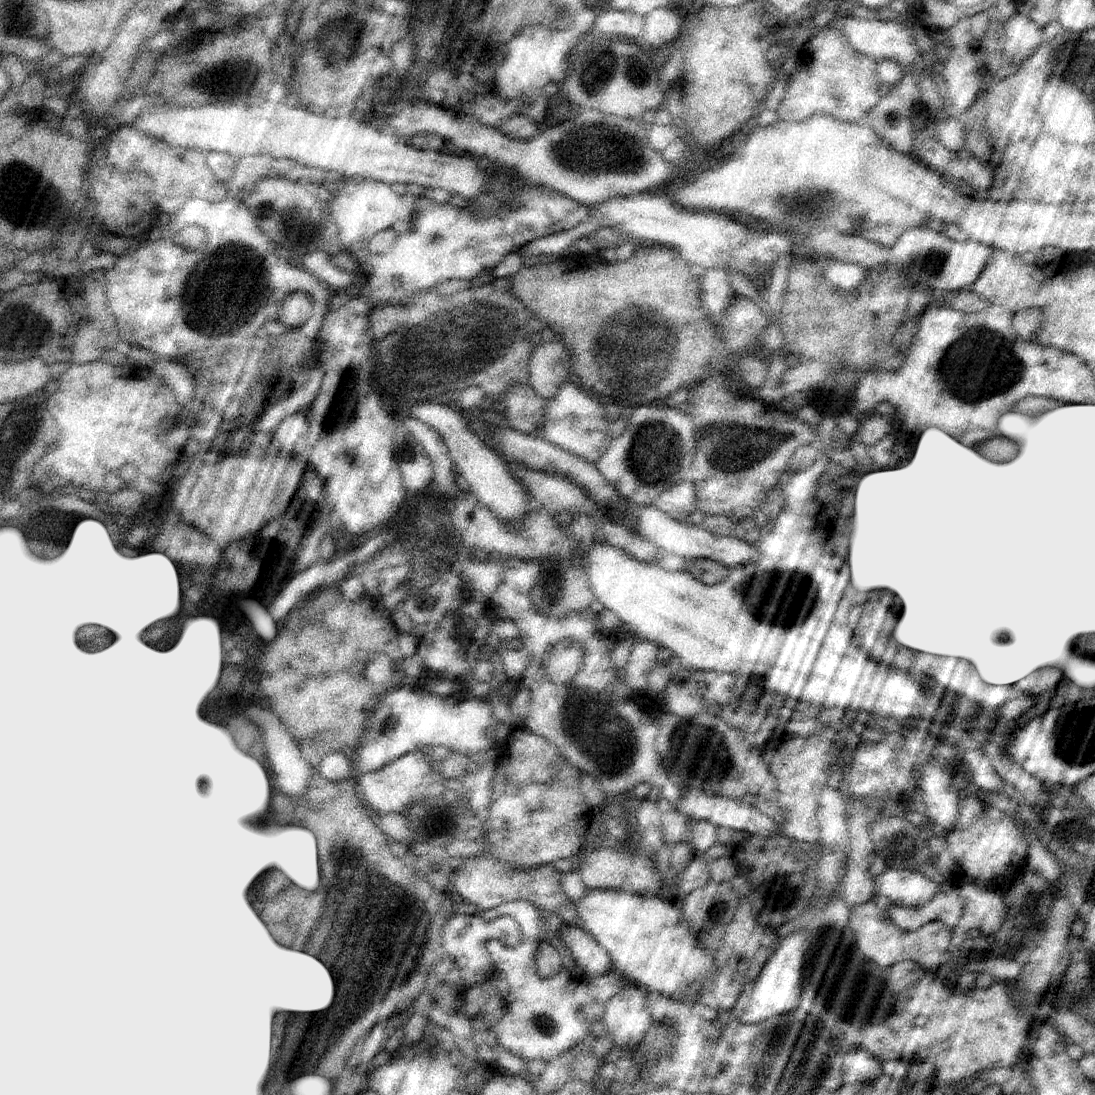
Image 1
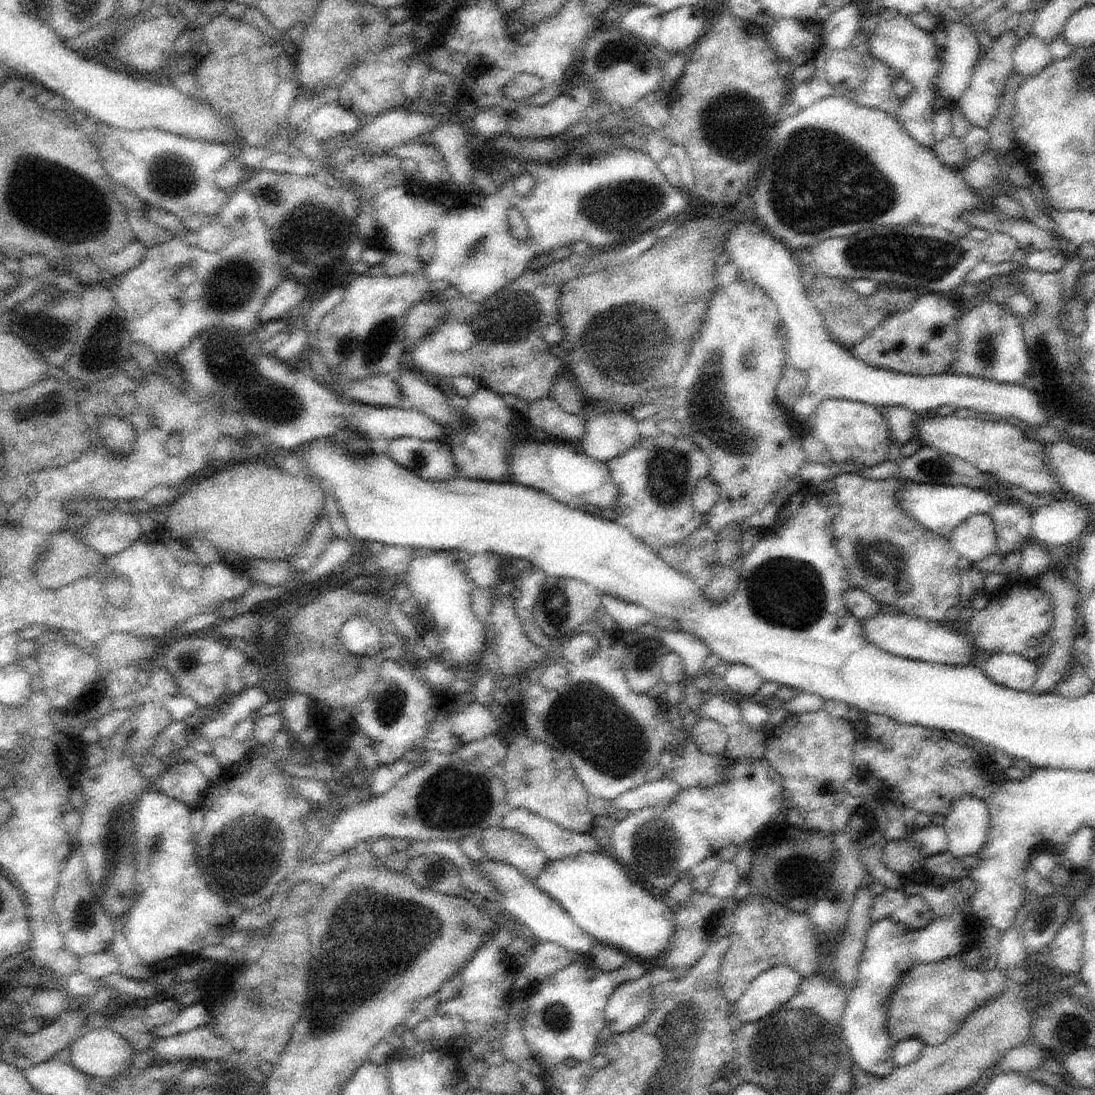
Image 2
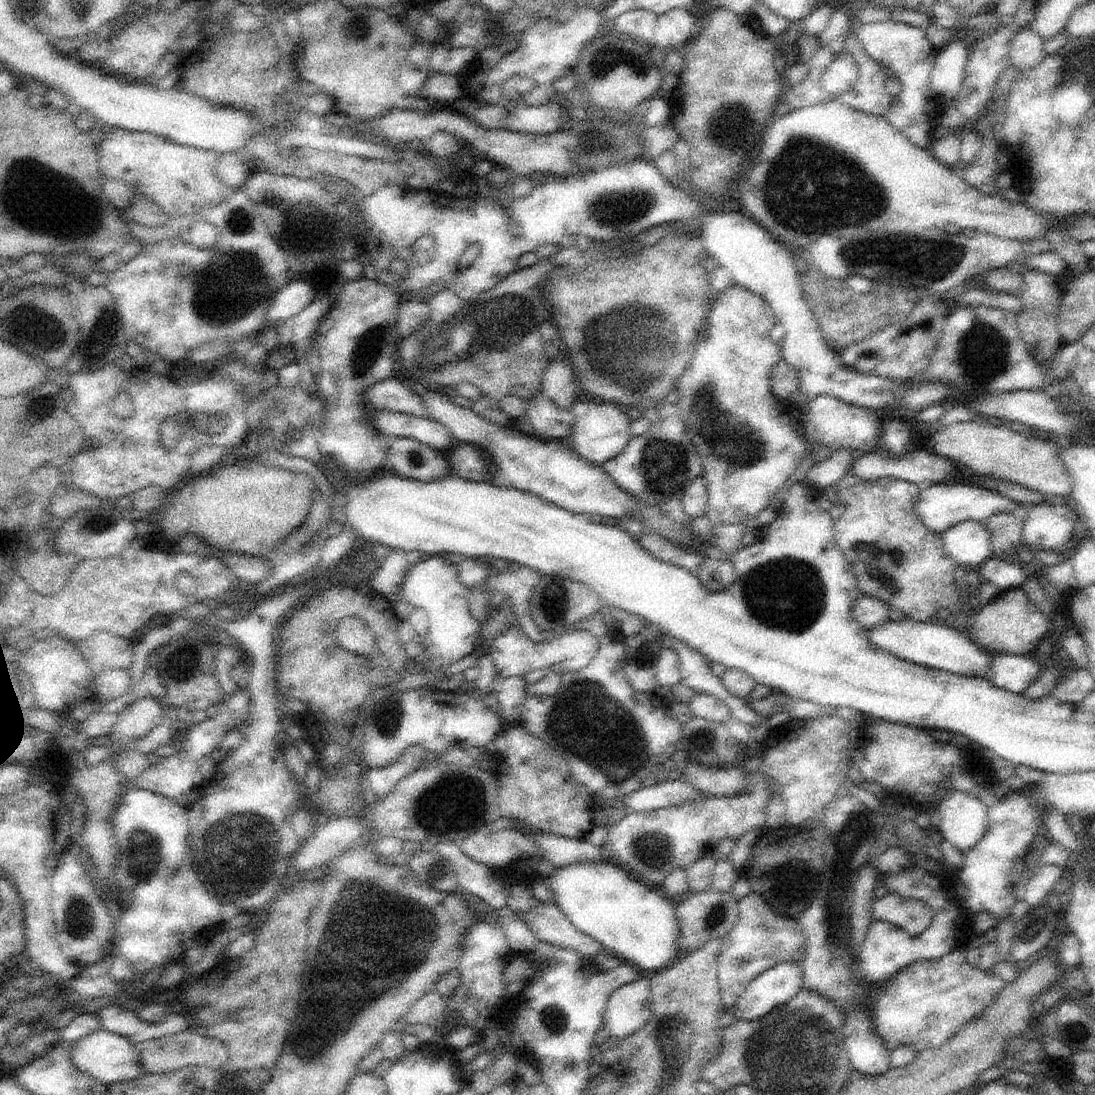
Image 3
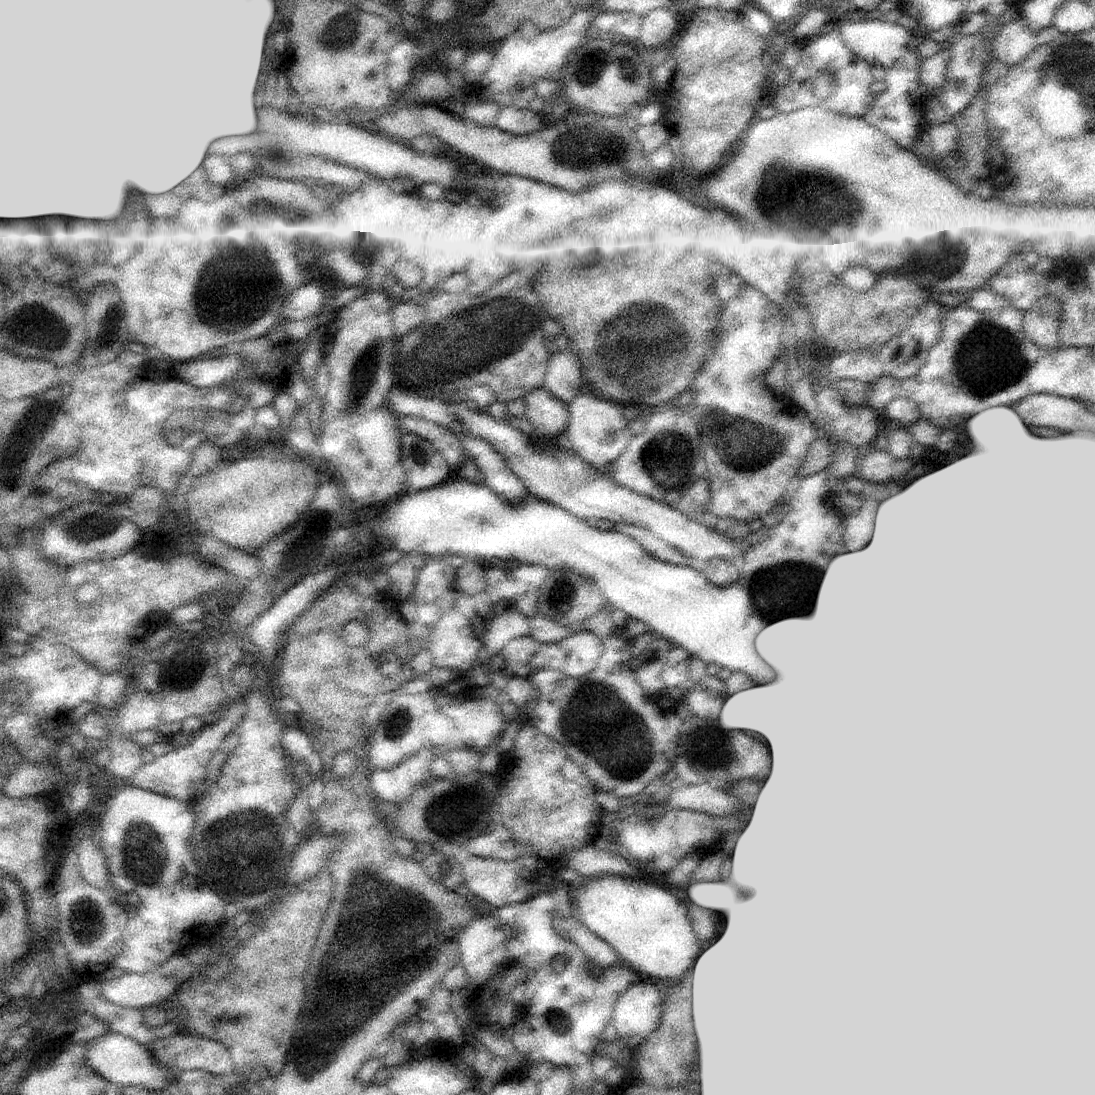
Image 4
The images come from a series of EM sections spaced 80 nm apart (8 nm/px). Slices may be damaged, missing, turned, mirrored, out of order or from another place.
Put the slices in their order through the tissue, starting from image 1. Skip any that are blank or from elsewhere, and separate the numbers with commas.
1, 4, 3, 2

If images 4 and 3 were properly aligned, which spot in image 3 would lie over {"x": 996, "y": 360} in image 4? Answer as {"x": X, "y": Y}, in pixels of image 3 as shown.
{"x": 987, "y": 360}

